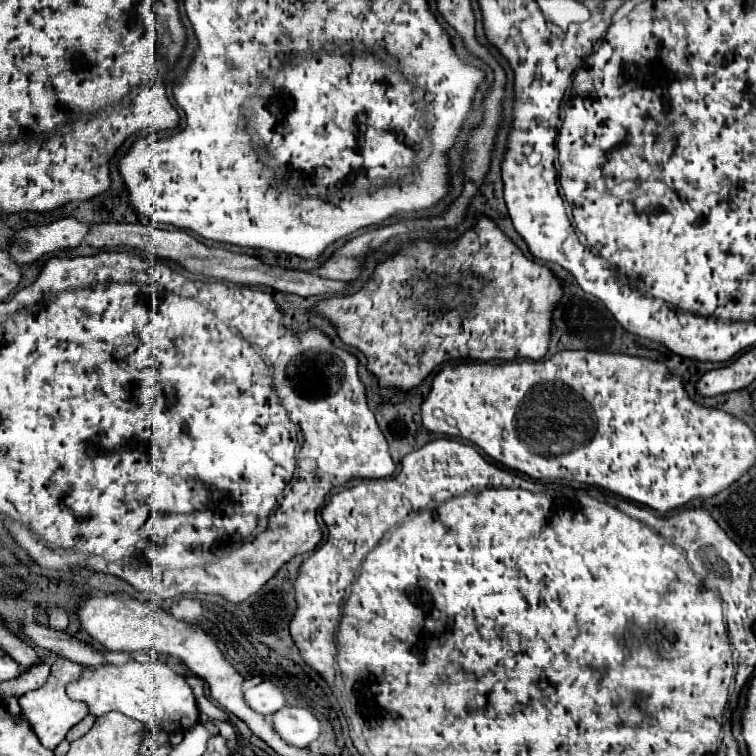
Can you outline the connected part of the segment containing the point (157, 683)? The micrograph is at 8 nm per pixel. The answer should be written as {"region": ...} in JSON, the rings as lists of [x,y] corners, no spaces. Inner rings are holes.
{"region":[[[160,662],[102,664],[98,668],[88,668],[84,676],[66,686],[66,692],[70,698],[84,702],[94,718],[116,710],[132,720],[144,722],[150,732],[184,734],[200,722],[200,712],[186,678]]]}

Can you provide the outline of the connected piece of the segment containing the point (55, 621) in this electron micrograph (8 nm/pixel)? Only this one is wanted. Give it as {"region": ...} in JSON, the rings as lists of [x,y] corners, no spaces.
{"region":[[[60,608],[54,610],[54,612],[50,614],[50,618],[48,618],[48,626],[54,628],[54,630],[64,632],[66,626],[68,626],[68,612],[66,612],[66,610],[60,610]]]}

